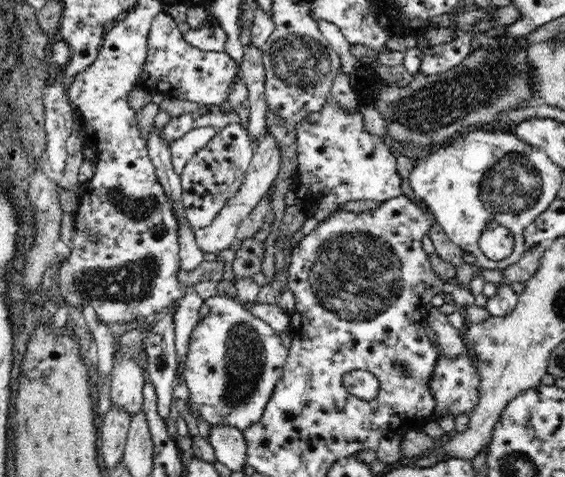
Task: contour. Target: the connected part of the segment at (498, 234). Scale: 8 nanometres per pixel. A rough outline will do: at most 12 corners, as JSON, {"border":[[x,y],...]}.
{"border":[[496,222],[481,232],[483,256],[503,260],[514,248],[512,232]]}

